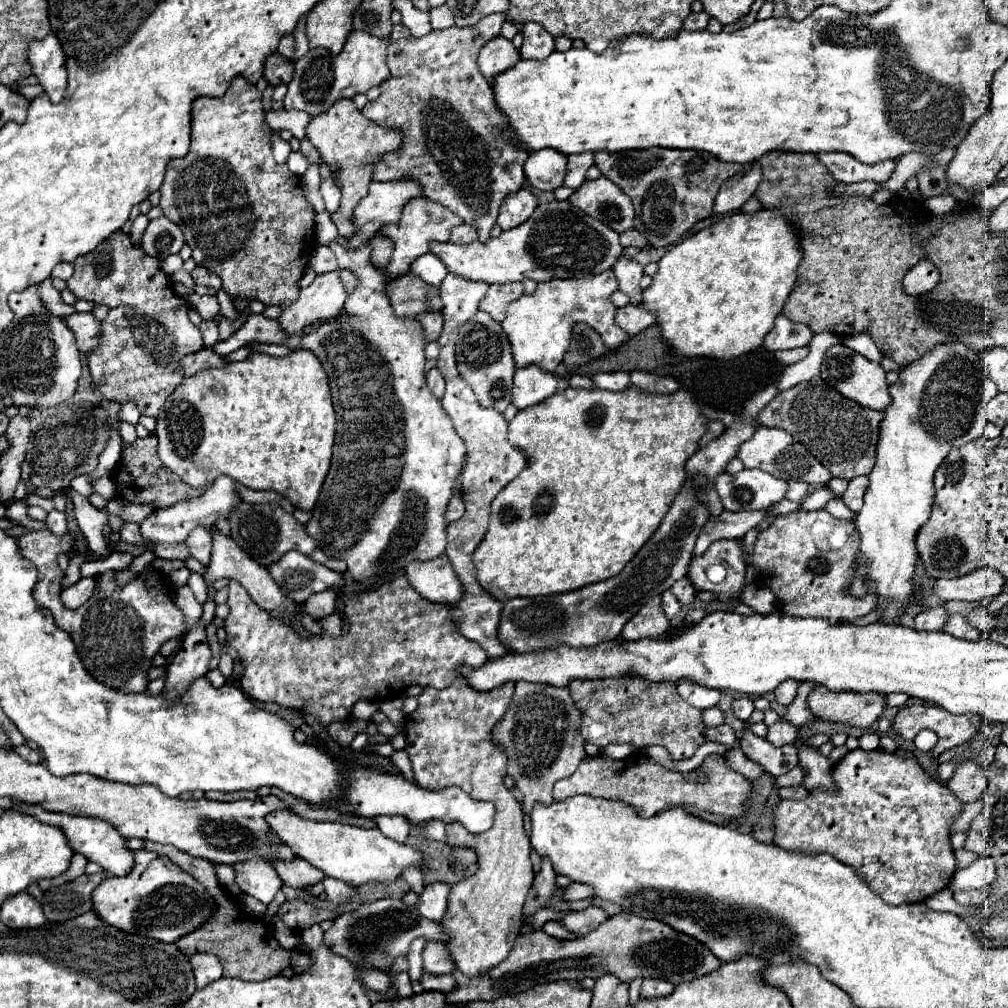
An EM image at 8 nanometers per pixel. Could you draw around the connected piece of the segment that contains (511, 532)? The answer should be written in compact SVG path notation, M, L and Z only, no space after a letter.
M628 385L624 391L606 391L606 389L564 389L560 393L554 393L544 403L530 405L526 409L520 409L516 417L510 421L508 427L508 439L514 447L522 449L528 457L528 463L524 471L510 481L504 491L500 491L492 501L490 511L490 525L484 535L484 539L478 545L478 551L474 553L474 567L480 585L498 601L508 601L514 597L536 597L536 595L550 595L550 593L566 593L572 589L580 589L590 583L598 583L604 579L610 579L618 575L624 565L640 551L640 547L654 535L658 525L662 523L664 515L668 513L670 505L674 503L676 495L686 483L684 475L684 463L692 453L698 449L700 437L708 431L708 419L704 417L702 409L694 401L694 395L686 389L680 389L670 395L656 395L646 393L634 385Z

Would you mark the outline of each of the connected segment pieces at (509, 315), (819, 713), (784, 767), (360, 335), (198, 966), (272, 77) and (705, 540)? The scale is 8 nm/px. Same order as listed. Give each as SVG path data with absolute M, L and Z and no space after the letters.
M604 271L600 275L586 275L580 279L552 279L538 283L532 295L522 295L516 303L510 303L502 327L510 339L516 367L534 363L546 371L554 371L554 367L562 363L562 355L570 345L572 329L578 323L590 325L610 351L626 343L630 335L616 325L616 307L610 301L610 295L616 289L618 283L612 271Z
M816 687L808 697L808 707L816 719L838 721L856 727L870 727L886 709L886 695L856 693L856 691L828 691Z
M750 727L742 729L738 735L738 745L744 751L744 755L758 765L762 765L772 775L784 775L792 767L798 765L798 751L796 745L784 745L784 747L772 747L766 739L756 737Z
M426 197L410 199L404 205L400 221L380 229L382 235L394 241L394 253L384 271L368 265L368 247L346 251L337 241L333 241L330 249L335 253L339 268L350 269L360 279L360 285L348 295L342 309L344 317L340 321L326 323L318 331L302 337L302 347L320 359L330 379L338 421L332 465L320 489L316 507L312 509L312 519L308 521L306 531L320 543L320 549L326 555L344 559L354 579L366 587L378 583L370 581L378 575L378 571L382 571L382 577L388 579L396 575L398 569L404 569L412 559L434 559L442 555L446 547L444 511L452 497L454 481L462 469L466 447L456 435L450 419L444 415L440 401L426 387L426 343L422 339L422 327L416 323L416 319L398 319L394 315L390 301L384 295L384 287L386 277L404 275L416 257L428 253L430 241L448 241L450 229L460 223L462 219L440 203L434 203Z
M194 955L190 959L190 965L194 971L198 989L204 989L206 985L210 985L212 981L222 977L222 965L214 955Z
M272 53L264 63L264 77L272 87L280 85L280 81L288 85L294 77L294 61L282 57L280 53Z
M762 509L762 511L724 511L720 515L720 519L706 523L706 527L702 529L702 533L698 535L698 541L694 545L692 557L702 555L708 545L716 539L730 539L730 537L744 537L750 529L754 529L758 523L762 523L766 519L770 511Z

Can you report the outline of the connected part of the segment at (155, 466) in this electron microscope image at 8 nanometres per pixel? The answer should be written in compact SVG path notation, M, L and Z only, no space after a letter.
M150 433L144 439L136 439L132 445L122 449L122 457L116 463L116 467L112 469L112 479L116 483L116 497L124 499L126 503L132 505L172 505L176 501L184 501L184 499L194 499L200 497L206 489L194 489L190 485L186 485L180 477L176 477L172 471L168 471L168 467L164 467L156 455L156 435Z

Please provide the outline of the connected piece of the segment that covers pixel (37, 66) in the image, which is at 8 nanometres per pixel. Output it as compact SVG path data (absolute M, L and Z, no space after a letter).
M54 33L30 43L28 59L38 83L44 87L52 103L60 103L66 91L66 59Z

